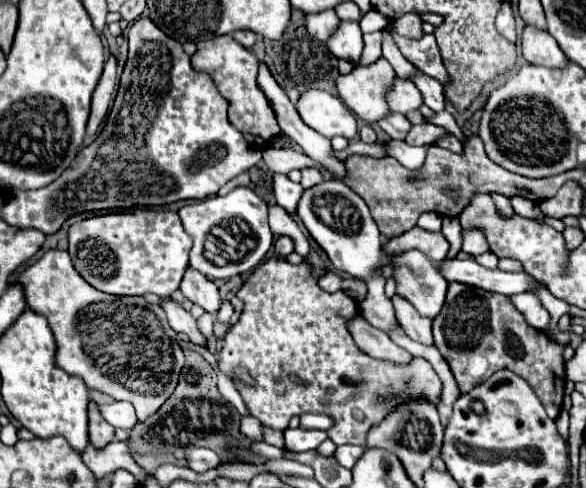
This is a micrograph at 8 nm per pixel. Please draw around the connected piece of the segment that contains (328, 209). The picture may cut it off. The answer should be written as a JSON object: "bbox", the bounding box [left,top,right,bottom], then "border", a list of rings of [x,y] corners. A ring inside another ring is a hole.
{"bbox":[299,181,397,329],"border":[[[323,181],[315,185],[313,189],[307,189],[299,201],[299,219],[311,233],[311,237],[317,241],[317,245],[327,253],[333,269],[349,273],[351,277],[359,277],[369,287],[367,299],[359,305],[359,313],[377,329],[391,329],[397,325],[395,311],[391,301],[385,297],[385,277],[381,275],[385,255],[383,255],[383,243],[381,233],[365,205],[365,201],[353,193],[343,181]]]}

